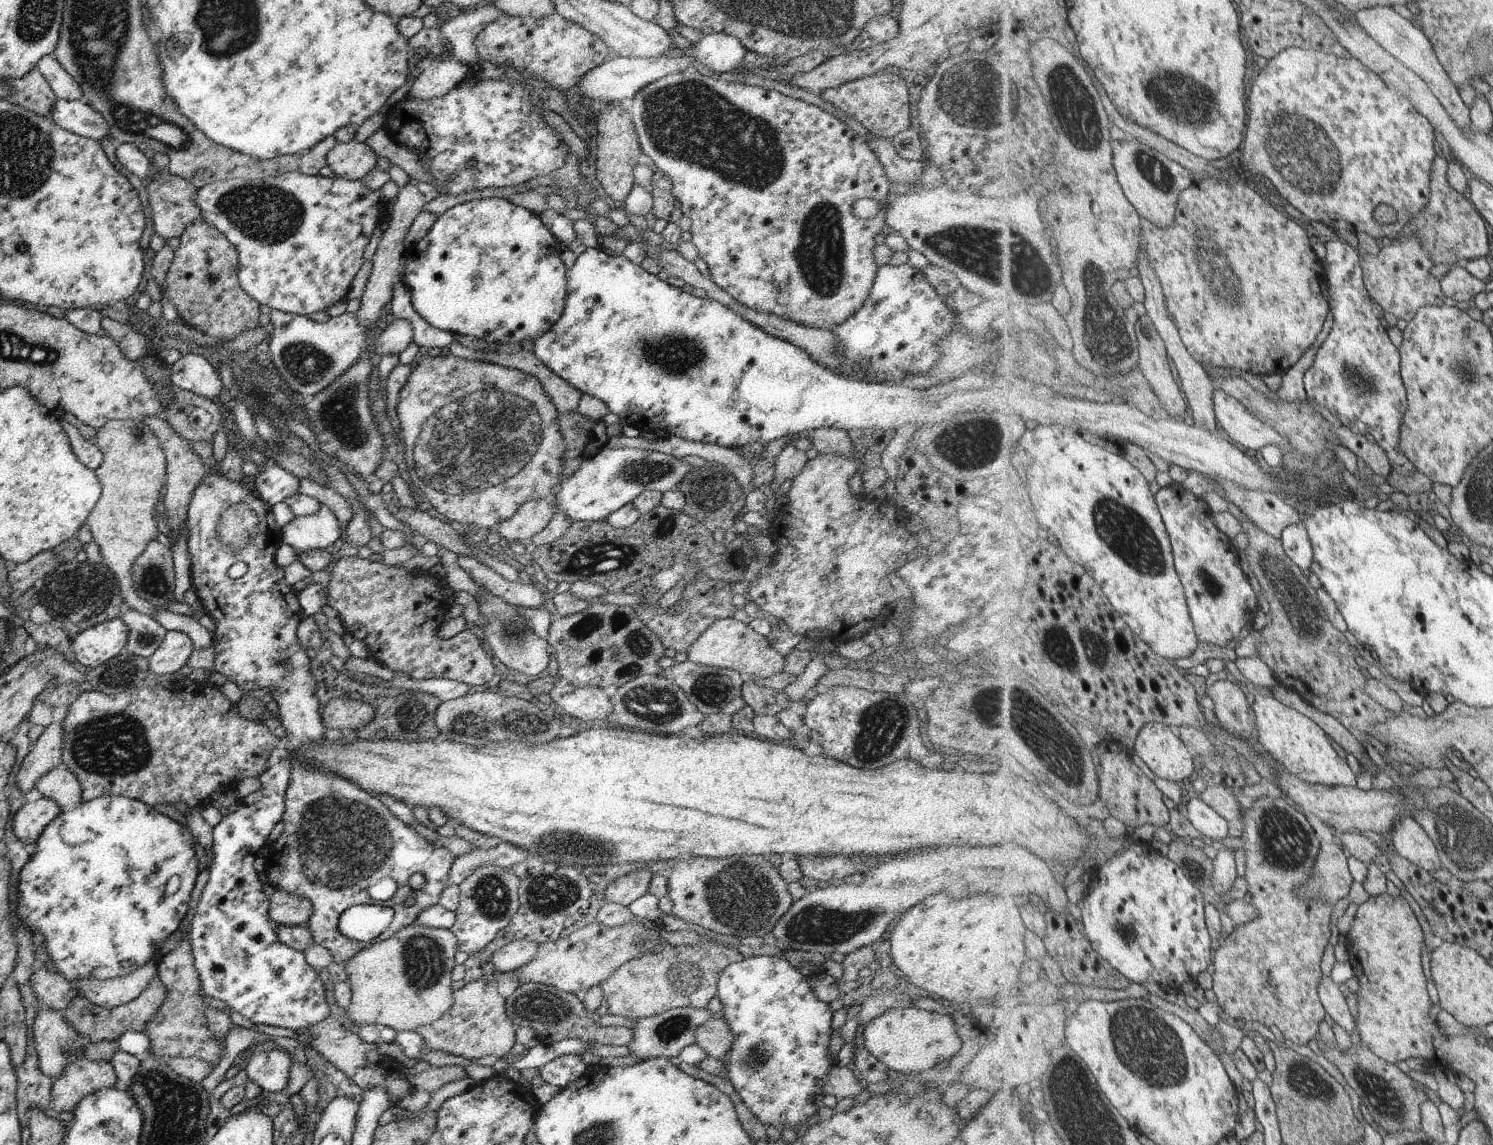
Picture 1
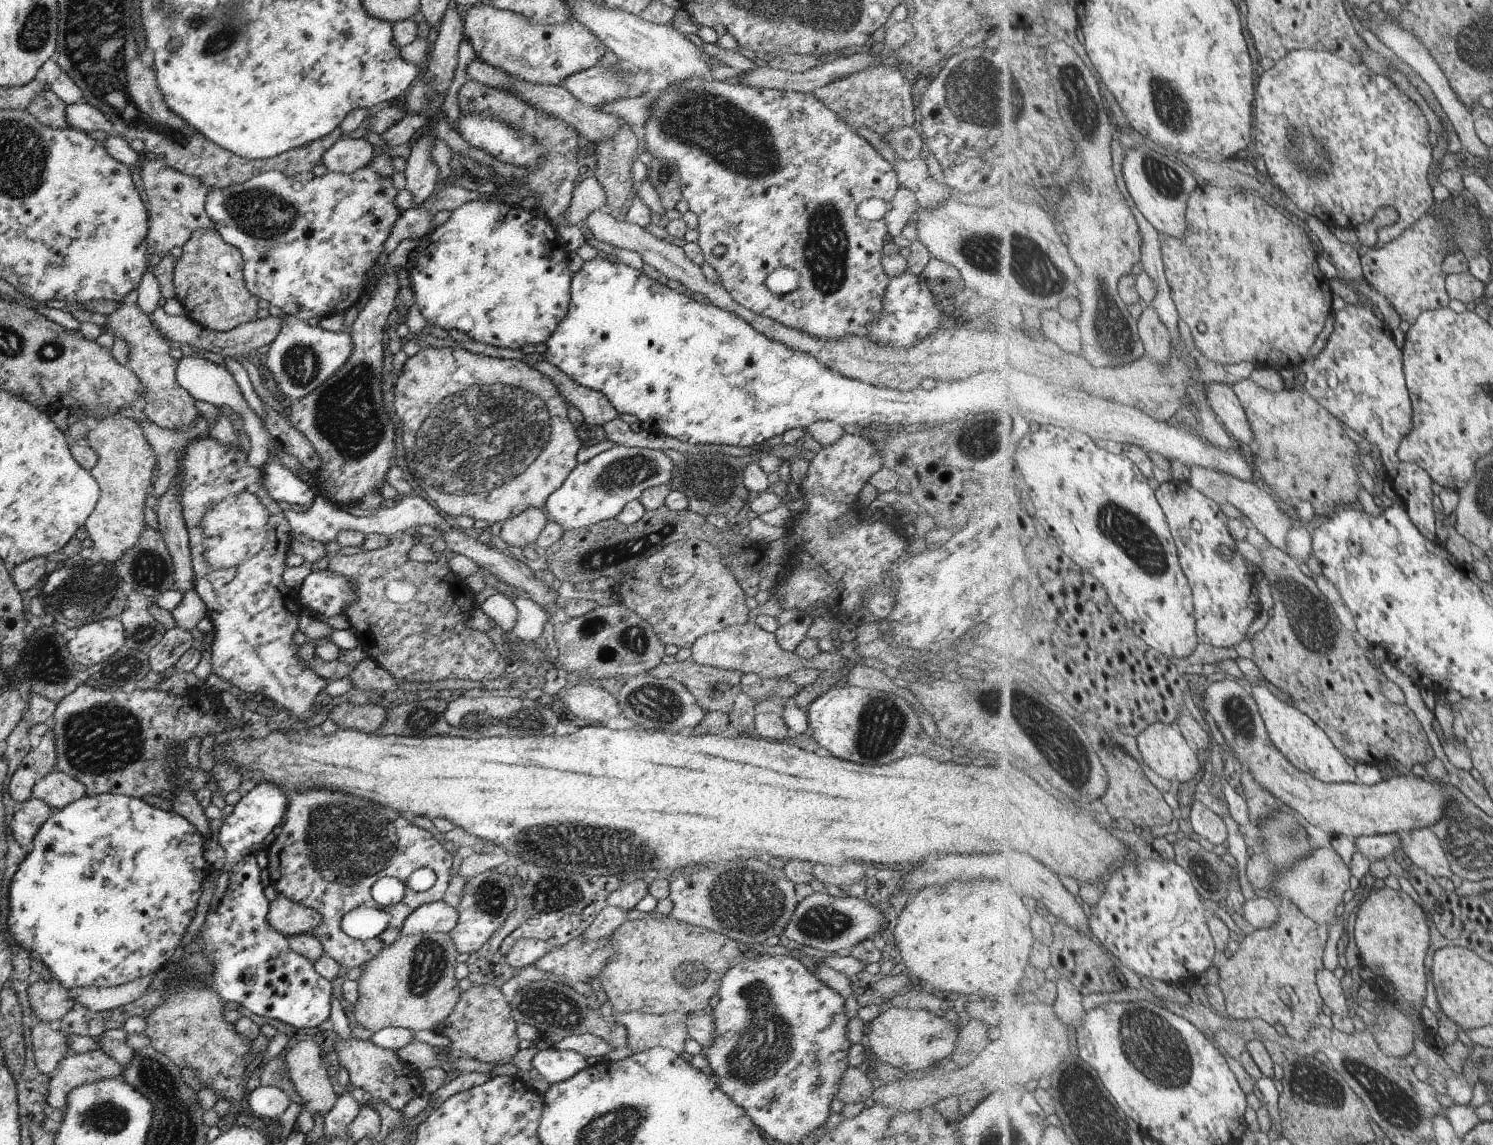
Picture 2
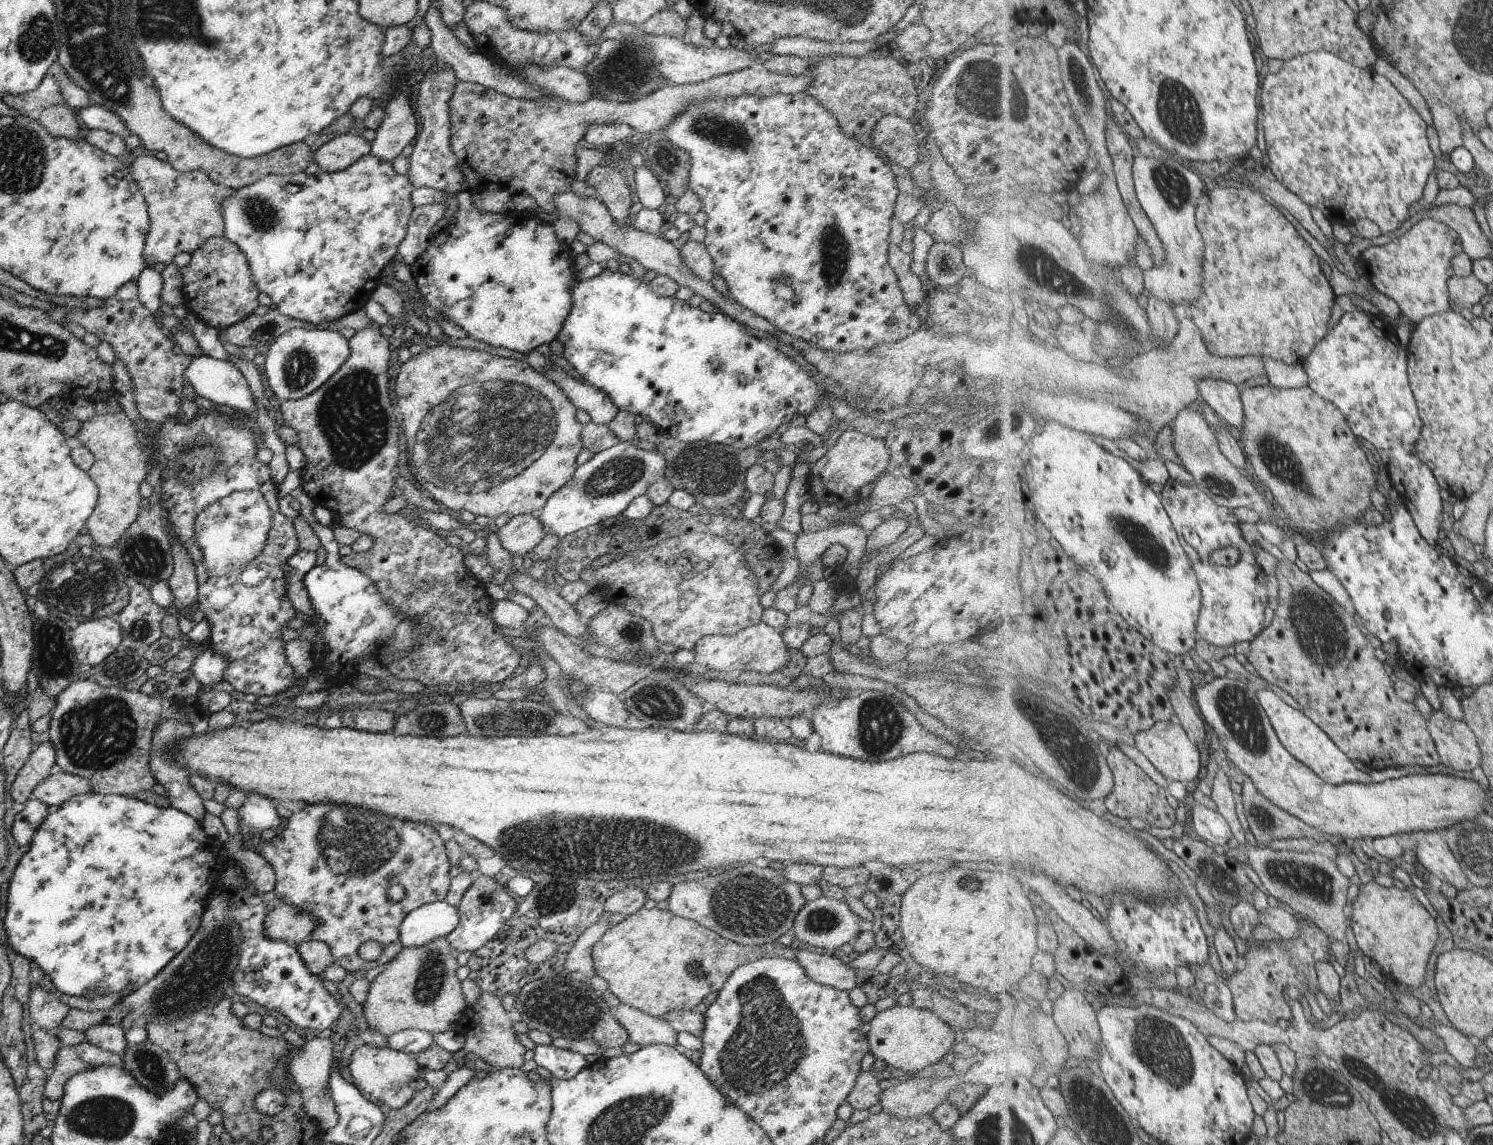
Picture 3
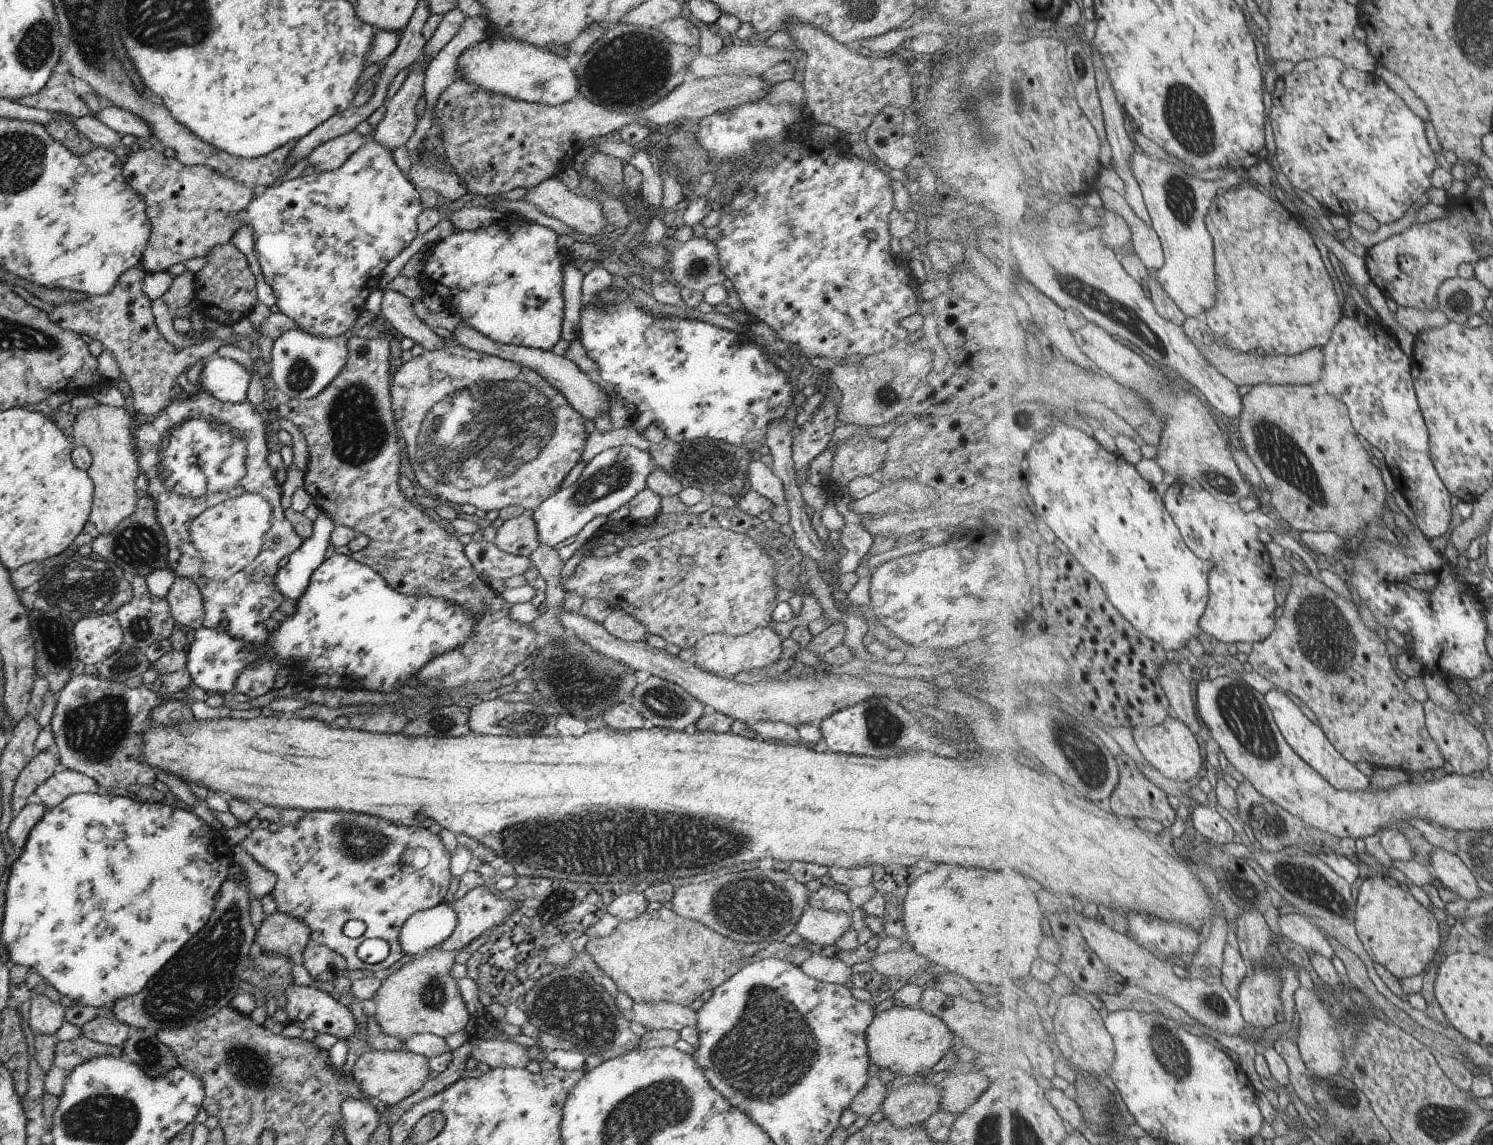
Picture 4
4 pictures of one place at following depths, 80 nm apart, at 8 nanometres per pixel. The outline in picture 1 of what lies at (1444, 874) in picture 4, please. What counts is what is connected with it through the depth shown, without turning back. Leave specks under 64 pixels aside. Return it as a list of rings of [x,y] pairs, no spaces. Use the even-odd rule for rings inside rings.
[[[1411,815],[1396,825],[1391,832],[1393,846],[1400,855],[1409,859],[1413,864],[1434,873],[1441,870],[1441,858],[1435,842],[1423,830],[1419,822],[1415,822]]]

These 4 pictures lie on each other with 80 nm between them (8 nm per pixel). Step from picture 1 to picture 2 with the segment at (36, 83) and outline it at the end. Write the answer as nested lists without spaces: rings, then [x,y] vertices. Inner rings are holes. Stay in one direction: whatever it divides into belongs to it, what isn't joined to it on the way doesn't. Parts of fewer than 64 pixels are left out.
[[[49,88],[35,97],[26,108],[29,114],[32,114],[39,124],[45,125],[52,129],[67,129],[65,110],[66,104],[57,98]]]

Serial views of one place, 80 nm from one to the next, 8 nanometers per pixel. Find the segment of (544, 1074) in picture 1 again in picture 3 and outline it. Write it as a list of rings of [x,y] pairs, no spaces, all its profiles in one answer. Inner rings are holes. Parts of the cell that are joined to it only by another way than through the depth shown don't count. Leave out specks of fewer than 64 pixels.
[[[535,1045],[532,1057],[538,1066],[547,1070],[551,1078],[557,1081],[570,1079],[585,1065],[582,1054],[555,1048],[553,1045]]]

